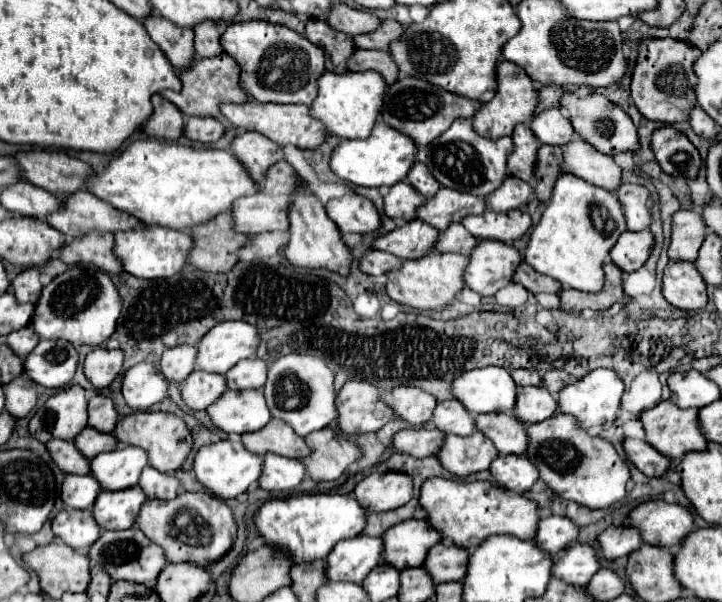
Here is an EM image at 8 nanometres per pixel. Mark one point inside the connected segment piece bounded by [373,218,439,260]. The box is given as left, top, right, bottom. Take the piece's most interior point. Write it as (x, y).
(410, 241)

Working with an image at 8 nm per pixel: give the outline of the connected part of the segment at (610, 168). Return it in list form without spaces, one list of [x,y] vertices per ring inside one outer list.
[[[573,138],[565,144],[561,172],[571,172],[605,190],[615,190],[621,182],[621,168],[611,160],[611,156],[601,154],[581,138]]]

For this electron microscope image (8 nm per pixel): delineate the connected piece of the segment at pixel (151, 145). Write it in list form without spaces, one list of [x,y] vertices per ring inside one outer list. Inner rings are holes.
[[[135,140],[131,142],[117,158],[113,158],[103,170],[95,170],[87,178],[87,190],[97,198],[109,202],[117,210],[123,210],[137,218],[143,224],[159,224],[175,230],[189,230],[195,224],[207,222],[207,218],[217,216],[219,212],[231,210],[231,204],[245,194],[253,194],[257,184],[245,174],[243,166],[233,158],[229,150],[215,148],[191,148],[173,142],[159,140]]]

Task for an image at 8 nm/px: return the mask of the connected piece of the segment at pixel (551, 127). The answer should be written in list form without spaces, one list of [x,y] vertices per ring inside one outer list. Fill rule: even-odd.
[[[551,108],[535,114],[529,128],[539,138],[539,142],[555,144],[555,146],[563,146],[565,142],[571,140],[571,134],[573,134],[573,128],[569,126],[567,116],[559,108]]]

